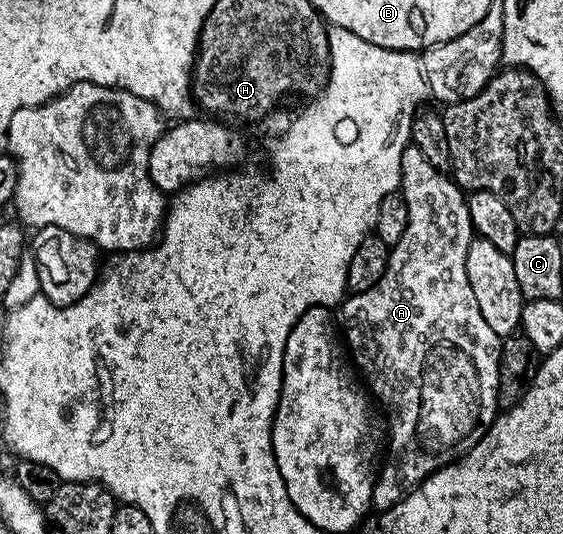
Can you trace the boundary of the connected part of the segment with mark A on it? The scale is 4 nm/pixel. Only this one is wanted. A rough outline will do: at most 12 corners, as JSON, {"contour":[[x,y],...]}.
{"contour":[[413,146],[410,214],[339,309],[386,413],[372,508],[496,419],[502,338],[466,258],[465,193]]}

